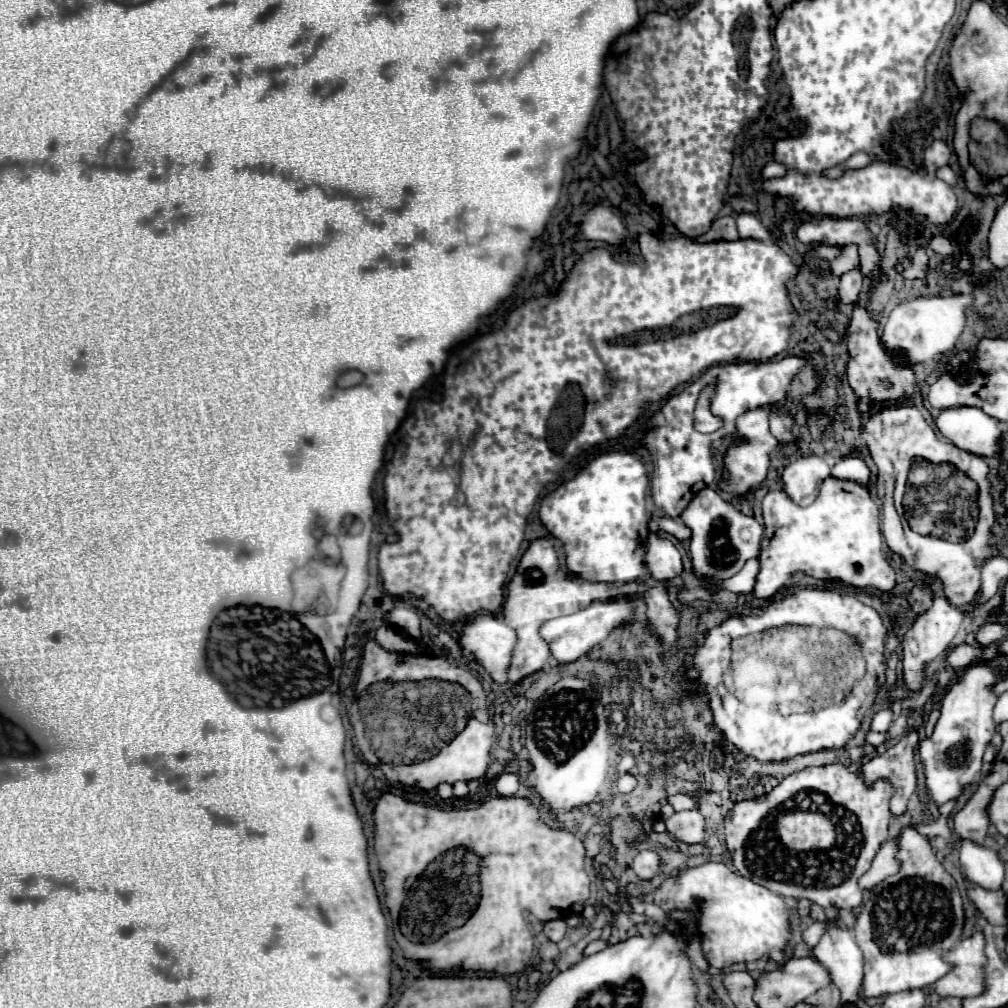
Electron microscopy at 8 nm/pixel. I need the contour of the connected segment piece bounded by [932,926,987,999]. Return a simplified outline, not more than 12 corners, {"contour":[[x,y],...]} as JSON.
{"contour":[[976,933],[944,953],[952,969],[936,981],[938,997],[984,991],[984,942]]}

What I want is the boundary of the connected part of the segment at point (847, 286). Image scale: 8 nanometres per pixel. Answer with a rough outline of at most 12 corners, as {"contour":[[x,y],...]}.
{"contour":[[858,269],[840,277],[840,303],[854,305],[864,287]]}

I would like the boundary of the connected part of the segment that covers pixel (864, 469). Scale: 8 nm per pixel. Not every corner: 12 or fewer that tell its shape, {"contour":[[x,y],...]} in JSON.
{"contour":[[860,455],[842,457],[832,477],[870,487],[872,469]]}

